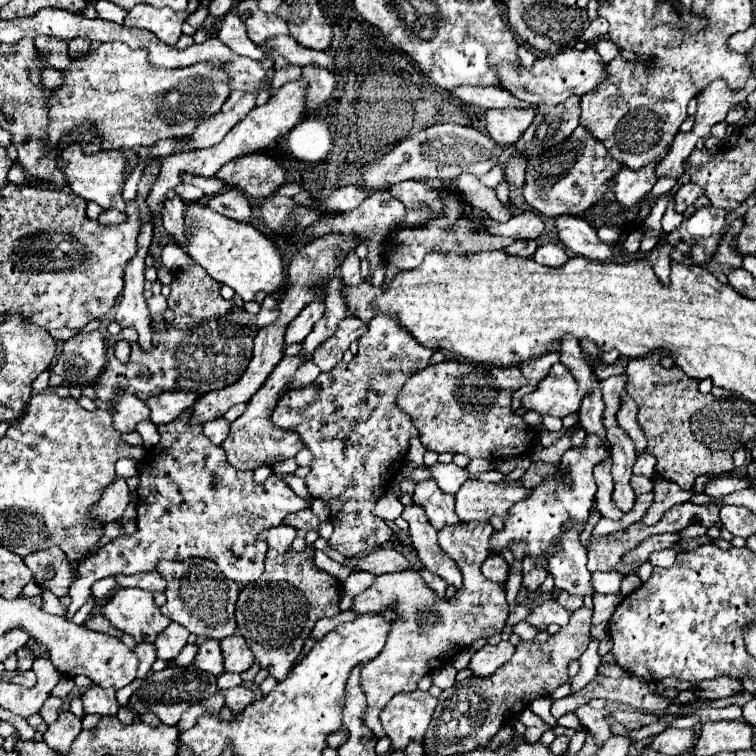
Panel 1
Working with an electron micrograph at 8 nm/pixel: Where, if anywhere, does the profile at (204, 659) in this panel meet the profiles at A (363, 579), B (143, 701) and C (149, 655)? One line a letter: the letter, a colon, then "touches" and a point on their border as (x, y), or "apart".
A: apart
B: touches (203, 671)
C: apart

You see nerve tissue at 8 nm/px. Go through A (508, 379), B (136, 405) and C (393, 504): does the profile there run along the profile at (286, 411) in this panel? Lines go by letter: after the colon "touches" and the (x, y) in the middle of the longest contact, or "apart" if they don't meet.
A: touches (399, 407)
B: apart
C: touches (373, 508)

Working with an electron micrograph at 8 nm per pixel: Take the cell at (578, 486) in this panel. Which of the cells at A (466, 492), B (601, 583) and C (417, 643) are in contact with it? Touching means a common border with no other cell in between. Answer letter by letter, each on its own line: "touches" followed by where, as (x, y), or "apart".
A: touches (515, 503)
B: touches (590, 583)
C: touches (488, 544)

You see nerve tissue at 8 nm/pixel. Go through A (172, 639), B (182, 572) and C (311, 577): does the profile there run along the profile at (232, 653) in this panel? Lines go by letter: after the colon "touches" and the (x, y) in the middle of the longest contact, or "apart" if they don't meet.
A: apart
B: touches (227, 636)
C: touches (247, 645)

